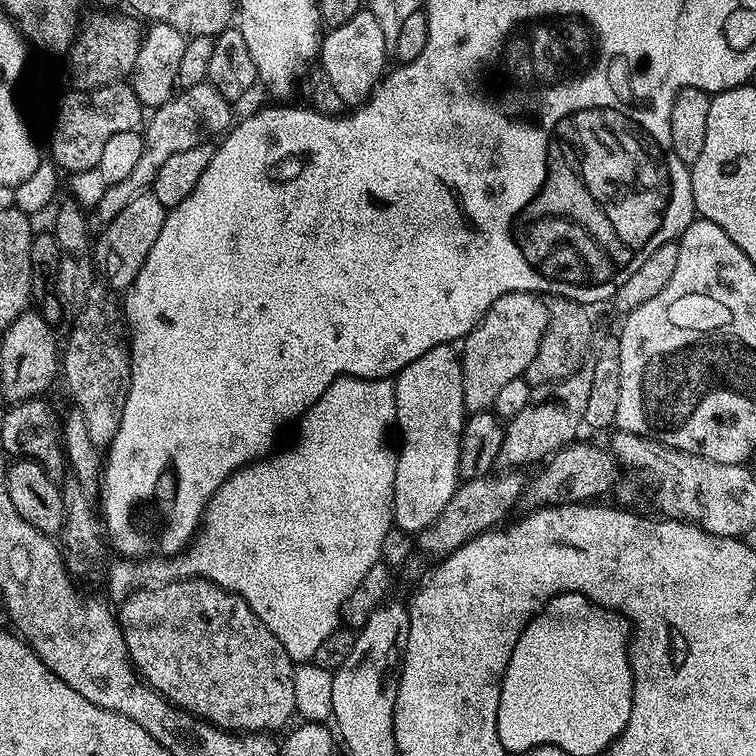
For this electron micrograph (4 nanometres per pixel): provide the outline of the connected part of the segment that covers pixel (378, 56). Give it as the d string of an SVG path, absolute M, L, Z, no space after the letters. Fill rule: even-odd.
M361 10L350 18L350 22L342 22L342 26L328 28L320 42L319 67L330 78L330 86L334 86L334 94L342 98L345 106L359 106L376 91L377 84L385 75L384 63L390 60L390 50L386 46L386 38L382 38L382 29L378 26L378 18L367 10Z

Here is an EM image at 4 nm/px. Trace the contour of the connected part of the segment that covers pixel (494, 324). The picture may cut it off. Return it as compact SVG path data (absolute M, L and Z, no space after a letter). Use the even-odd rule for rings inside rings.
M507 292L486 310L484 317L462 340L460 365L465 413L489 411L502 386L527 373L534 354L538 354L547 325L547 303L535 292Z

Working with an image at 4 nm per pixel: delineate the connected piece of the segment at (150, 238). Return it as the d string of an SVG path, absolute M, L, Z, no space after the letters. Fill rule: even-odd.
M151 191L143 192L141 196L134 198L134 202L130 202L130 206L126 206L126 210L122 210L122 214L118 214L118 218L114 218L114 222L103 228L97 235L100 237L95 237L96 274L109 289L127 290L134 278L138 278L138 270L142 270L146 254L150 254L158 234L162 234L165 215L166 209L162 202L158 202Z

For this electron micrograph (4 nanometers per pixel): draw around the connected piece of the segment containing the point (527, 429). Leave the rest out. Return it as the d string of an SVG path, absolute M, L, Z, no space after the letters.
M585 362L578 371L553 384L533 387L530 402L504 426L499 467L504 470L524 470L527 464L539 465L553 456L558 449L577 439L576 431L584 424L586 401L594 383L594 363Z

